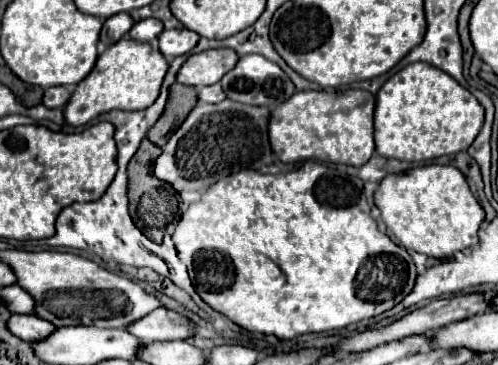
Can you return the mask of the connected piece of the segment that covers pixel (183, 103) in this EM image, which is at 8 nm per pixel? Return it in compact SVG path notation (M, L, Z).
M175 82L169 88L169 100L167 100L167 108L165 108L163 116L149 130L149 140L155 142L157 146L163 146L167 142L169 134L175 132L183 124L183 120L189 116L191 108L197 106L197 102L199 102L197 90L193 86Z

